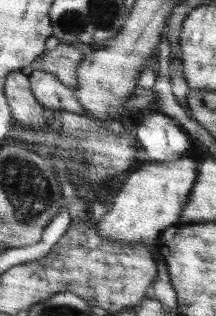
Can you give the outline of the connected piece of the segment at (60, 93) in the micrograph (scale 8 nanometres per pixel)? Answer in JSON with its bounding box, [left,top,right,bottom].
[29,70,86,115]

